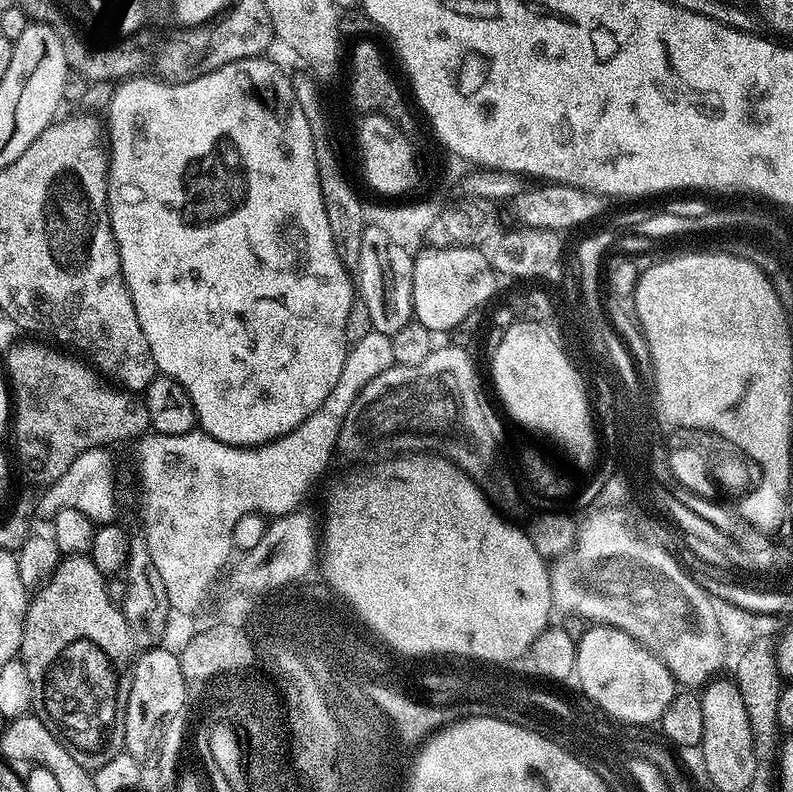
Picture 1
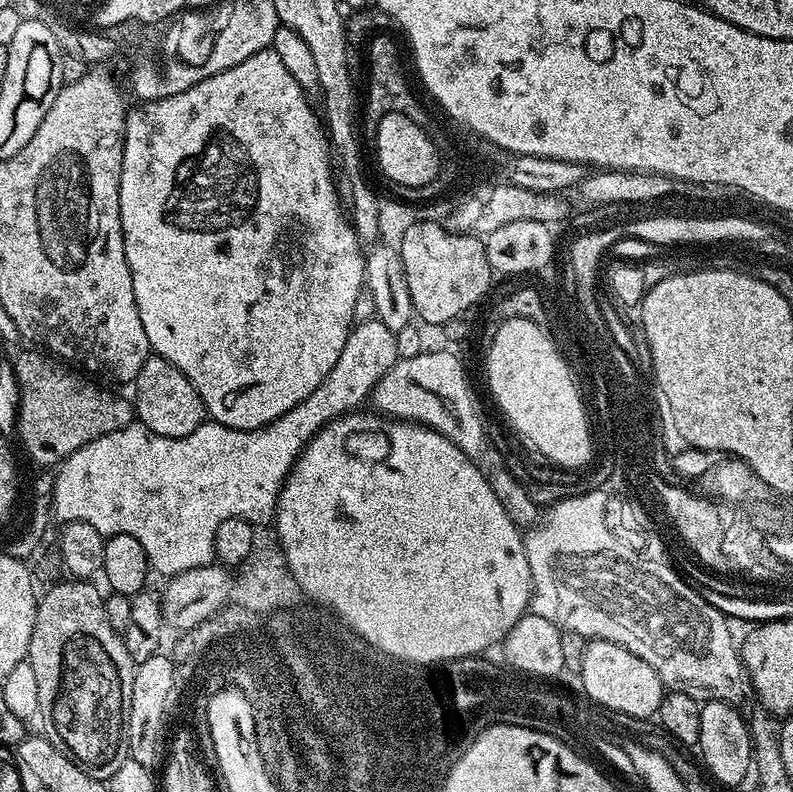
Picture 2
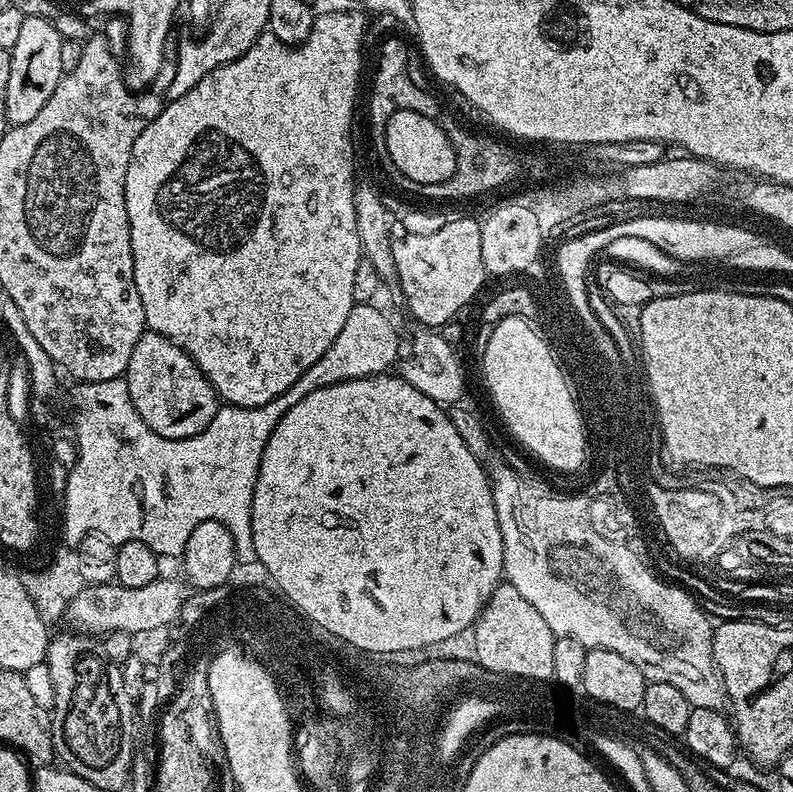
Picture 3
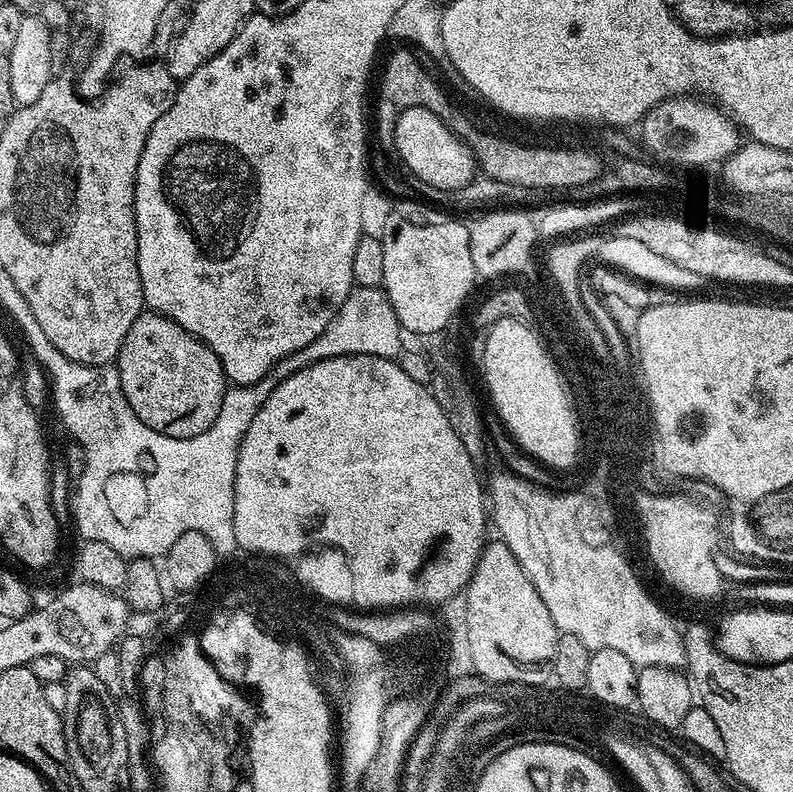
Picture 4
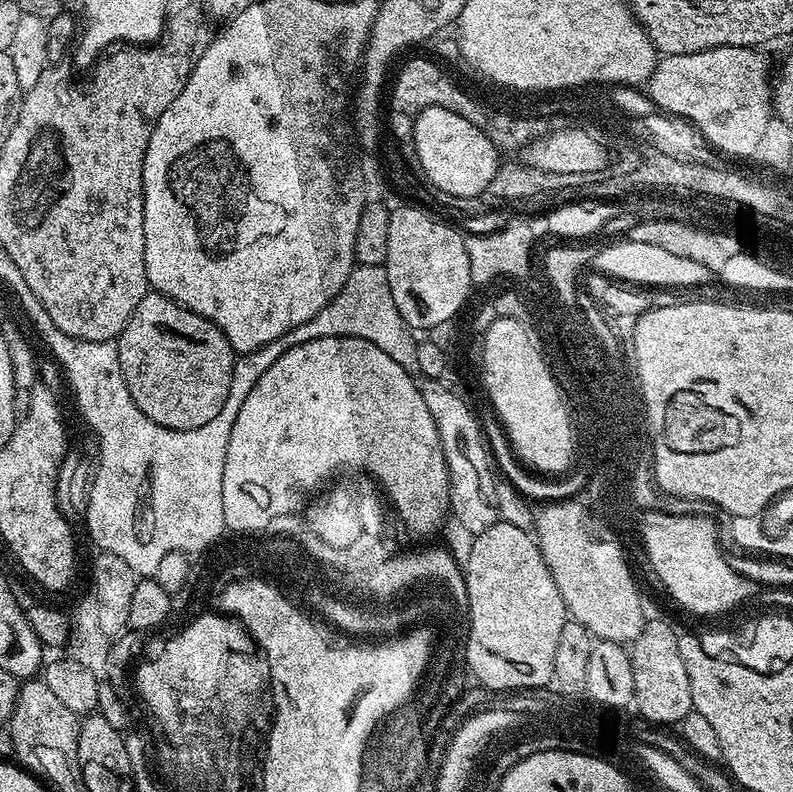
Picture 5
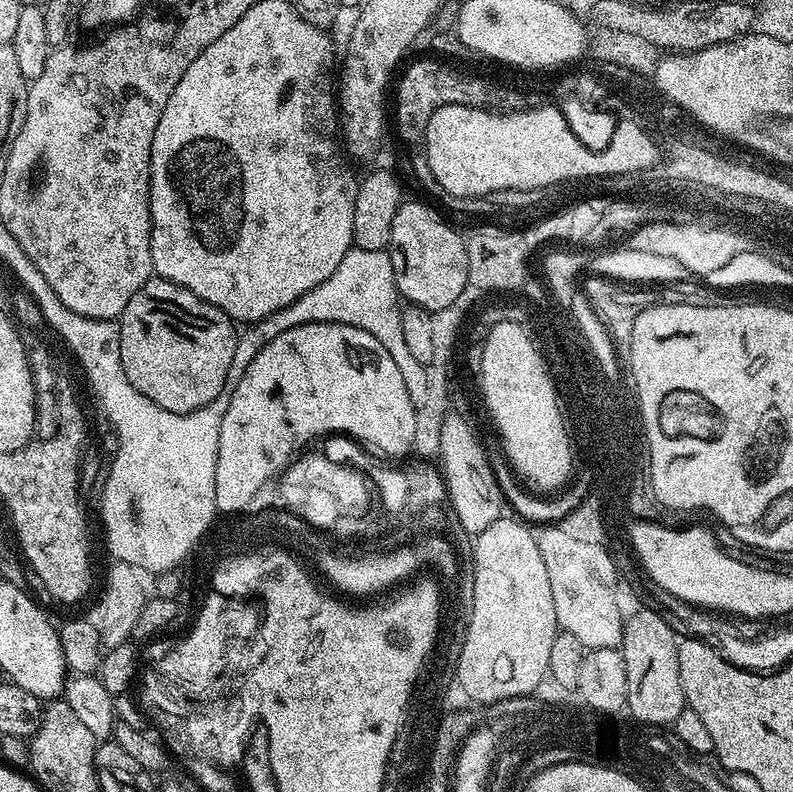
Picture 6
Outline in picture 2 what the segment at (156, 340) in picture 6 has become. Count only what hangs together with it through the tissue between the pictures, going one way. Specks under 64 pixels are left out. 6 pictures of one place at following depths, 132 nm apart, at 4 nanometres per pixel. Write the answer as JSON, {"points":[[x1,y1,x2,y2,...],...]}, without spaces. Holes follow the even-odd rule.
{"points":[[149,355,148,360,142,362,142,370,138,370,134,381,135,388,135,419,154,434,166,438,183,438,186,434,194,434,194,430,198,430,198,426,205,423,204,403,198,390,194,390,190,378,186,378,186,374,178,370,178,366,166,362,166,358]]}

